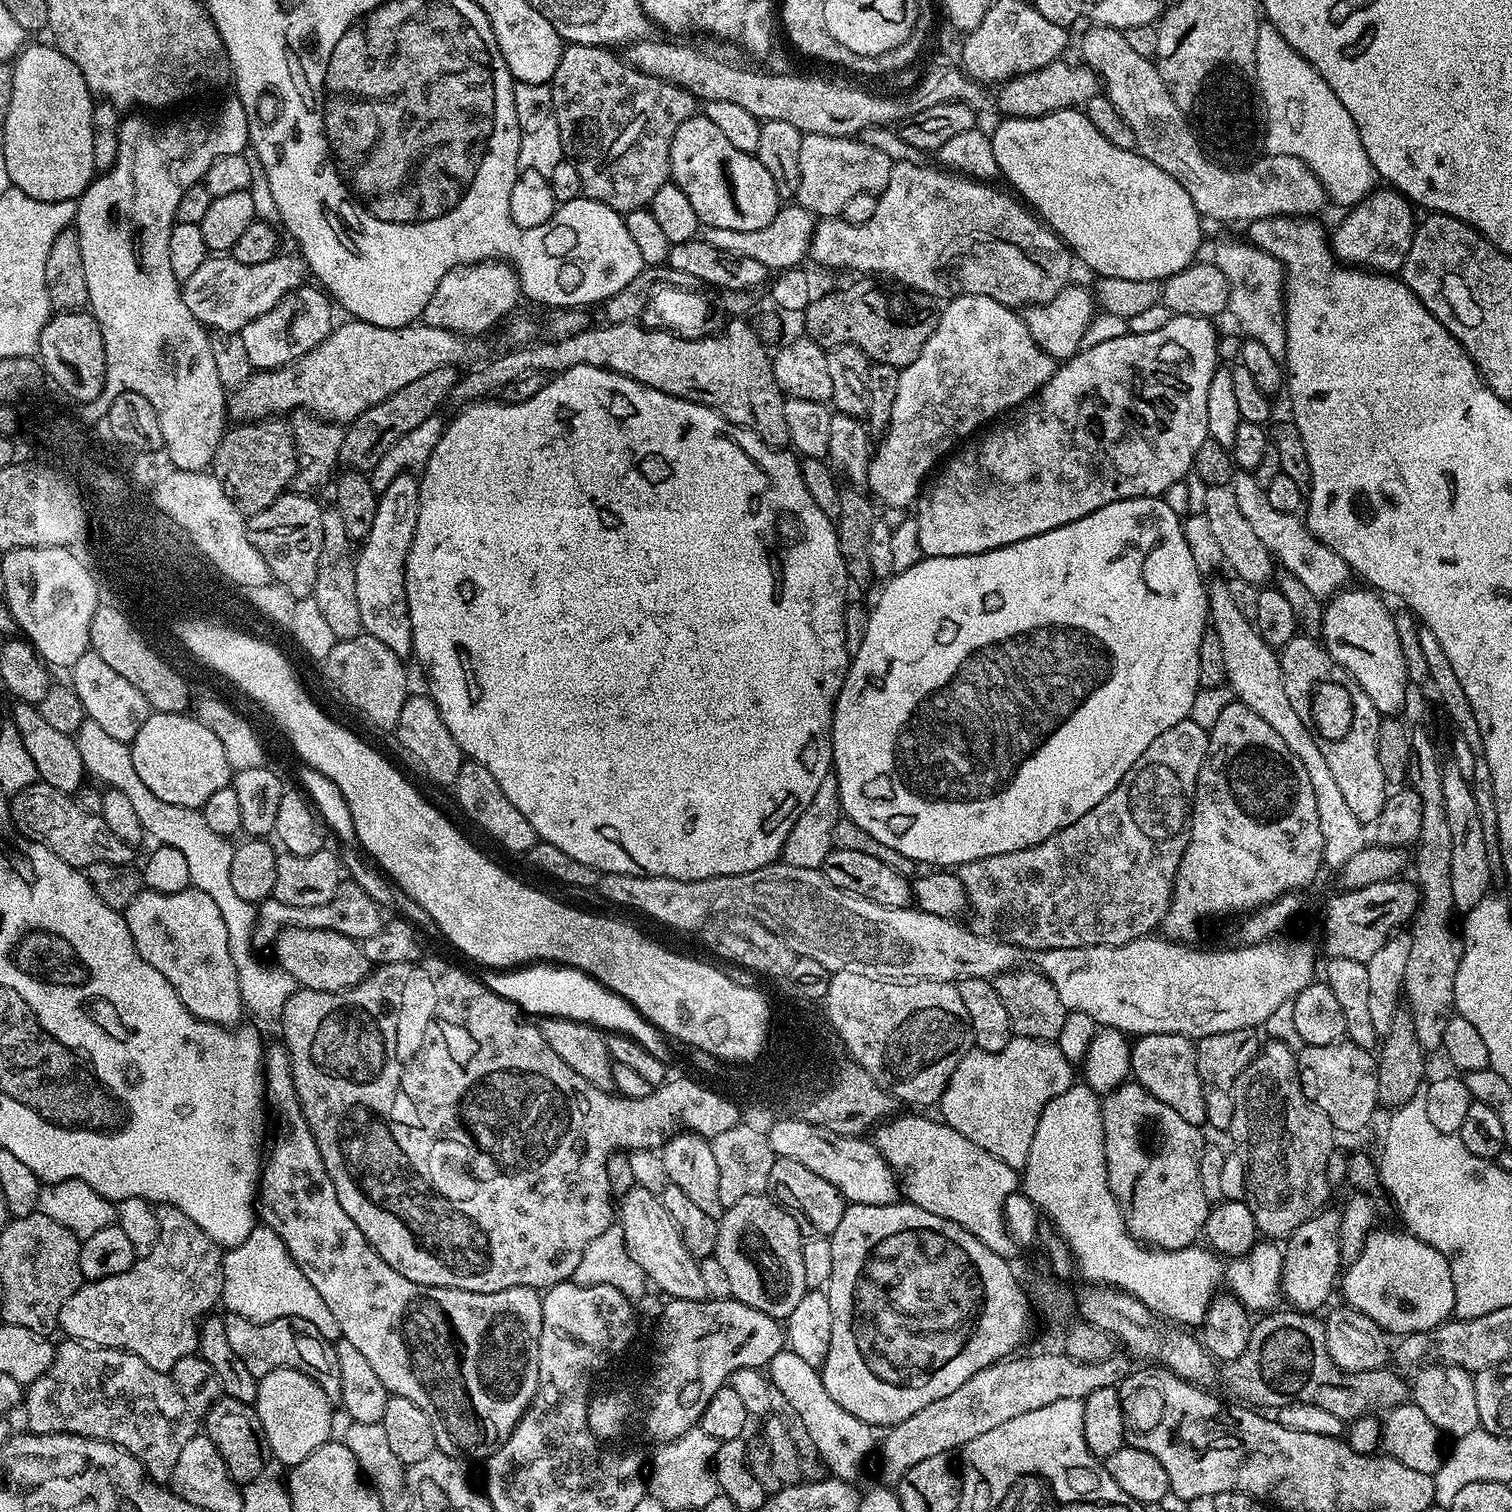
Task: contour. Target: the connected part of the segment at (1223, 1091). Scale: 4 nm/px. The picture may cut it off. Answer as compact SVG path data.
M1243 1028L1242 1030L1226 1030L1222 1034L1202 1036L1195 1041L1198 1078L1202 1078L1202 1098L1206 1098L1206 1118L1208 1119L1207 1127L1209 1129L1217 1128L1218 1131L1224 1133L1231 1129L1232 1087L1238 1078L1238 1074L1242 1074L1242 1070L1246 1070L1246 1066L1250 1066L1252 1059L1260 1053L1262 1040L1259 1040L1256 1035L1258 1035L1257 1029Z

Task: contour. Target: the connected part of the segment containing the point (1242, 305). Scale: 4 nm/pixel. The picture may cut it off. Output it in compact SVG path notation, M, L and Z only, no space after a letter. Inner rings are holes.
M1224 240L1216 248L1214 262L1228 283L1227 311L1249 340L1262 342L1274 358L1283 361L1286 350L1284 329L1284 267L1268 251L1255 242Z

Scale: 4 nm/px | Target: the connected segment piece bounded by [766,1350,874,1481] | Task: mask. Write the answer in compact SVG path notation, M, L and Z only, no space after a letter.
M781 1350L774 1354L774 1358L766 1365L767 1375L770 1377L770 1384L775 1391L780 1392L782 1394L782 1398L786 1398L786 1402L790 1402L790 1406L794 1406L794 1410L798 1410L798 1414L802 1418L802 1426L806 1426L806 1434L810 1434L810 1438L814 1442L814 1446L816 1447L816 1455L822 1461L824 1459L824 1464L829 1468L831 1475L838 1480L851 1480L855 1481L857 1479L856 1475L860 1472L860 1463L863 1462L864 1459L867 1458L868 1455L873 1455L874 1452L874 1444L872 1448L872 1432L874 1432L873 1425L867 1424L866 1422L862 1422L858 1418L854 1418L854 1414L850 1414L850 1410L842 1410L842 1406L838 1406L838 1402L834 1402L834 1398L830 1398L830 1394L826 1391L826 1386L822 1382L822 1378L820 1377L820 1368L815 1368L814 1366L810 1366L810 1362L806 1362L803 1358L798 1358L798 1354L794 1354L791 1350Z

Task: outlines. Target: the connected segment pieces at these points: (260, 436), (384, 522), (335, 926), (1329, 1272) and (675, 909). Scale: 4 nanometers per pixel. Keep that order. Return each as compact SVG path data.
M269 418L253 420L251 424L236 424L225 431L224 437L218 442L216 453L211 462L214 475L220 479L221 486L226 490L230 502L246 518L258 514L258 510L266 510L276 499L289 491L292 478L296 474L296 445L292 443L292 430L283 419Z
M415 475L396 476L379 493L374 510L374 526L370 526L370 534L359 545L354 556L362 629L367 635L378 638L382 646L394 650L394 654L401 658L412 656L412 631L404 593L404 567L410 542L414 538L414 526L418 522L421 491L420 481Z
M351 878L345 879L340 888L334 894L330 902L322 906L286 906L282 902L271 898L263 901L259 905L256 918L255 939L264 944L271 945L275 941L281 928L325 928L334 930L338 934L346 934L351 940L363 942L370 938L370 934L376 934L382 923L381 905L376 904L374 898L366 894L361 886L356 884Z
M1325 1210L1317 1212L1298 1230L1286 1237L1282 1244L1282 1274L1280 1275L1280 1291L1283 1299L1289 1300L1291 1307L1297 1312L1315 1313L1332 1296L1332 1287L1337 1287L1338 1277L1342 1272L1340 1258L1340 1213Z
M783 862L767 864L746 874L730 874L705 880L679 880L661 876L635 876L610 872L598 880L601 892L612 904L645 912L652 920L692 932L719 912L752 916L777 932L797 956L822 962L830 973L842 970L865 972L893 982L995 978L1025 963L1025 949L1003 944L994 936L983 936L971 927L947 920L921 908L891 908L856 896L834 886L821 869L790 866Z

